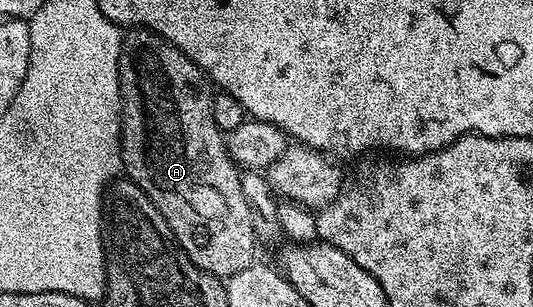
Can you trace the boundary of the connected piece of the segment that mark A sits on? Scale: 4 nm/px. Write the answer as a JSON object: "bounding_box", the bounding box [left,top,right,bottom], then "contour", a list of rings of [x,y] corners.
{"bounding_box":[119,28,257,280],"contour":[[[131,28],[126,31],[123,50],[119,54],[119,105],[121,107],[119,144],[123,155],[122,169],[125,171],[126,177],[137,183],[149,201],[161,212],[161,216],[167,222],[170,237],[175,239],[186,258],[204,274],[212,274],[217,279],[226,280],[252,264],[251,253],[255,250],[257,231],[251,220],[252,212],[249,204],[242,196],[240,167],[236,166],[234,160],[229,156],[224,131],[219,130],[217,124],[213,124],[213,112],[211,111],[213,94],[212,91],[207,91],[207,86],[209,87],[209,82],[203,71],[193,64],[193,60],[186,58],[178,48],[166,42],[161,35],[152,34],[150,30],[142,28]]]}

